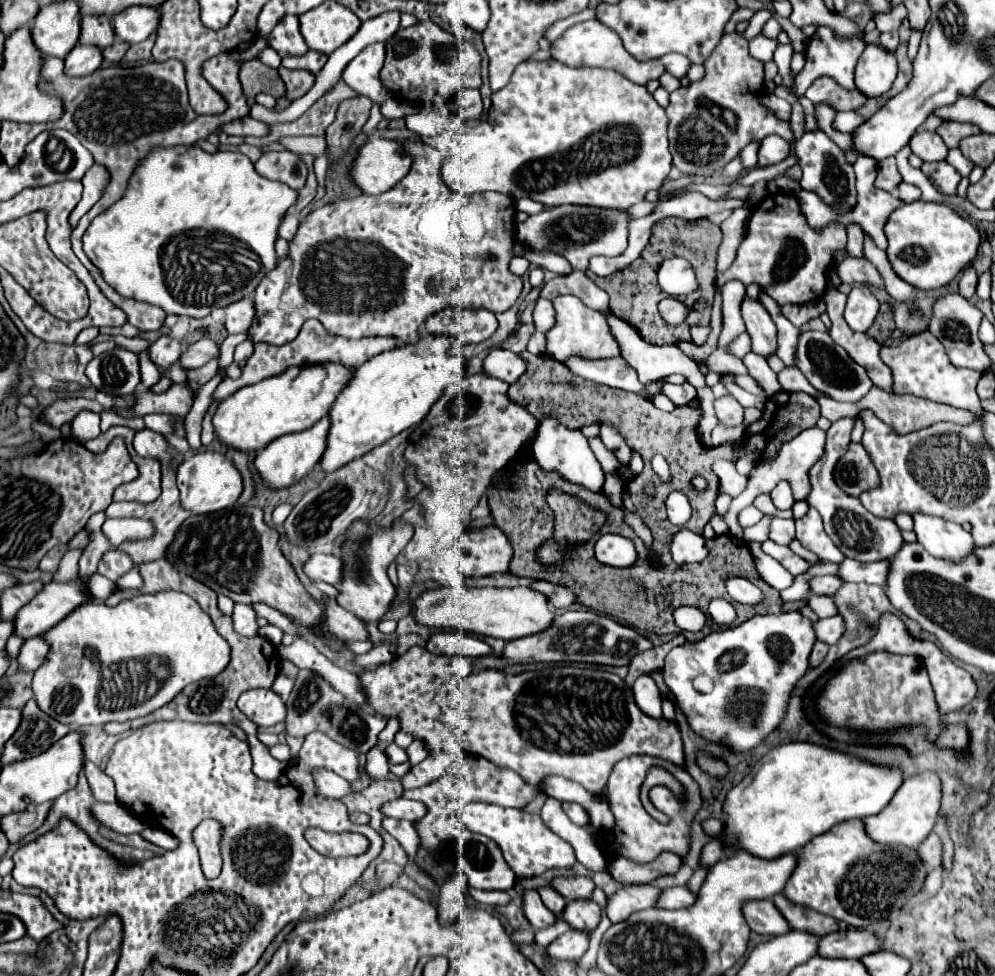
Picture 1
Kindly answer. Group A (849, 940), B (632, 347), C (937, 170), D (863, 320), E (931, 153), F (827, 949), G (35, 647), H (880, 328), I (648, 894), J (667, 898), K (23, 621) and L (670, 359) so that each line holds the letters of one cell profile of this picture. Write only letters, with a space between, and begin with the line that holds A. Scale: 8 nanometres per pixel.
A F
B L
C
D
E
G
H
I
J
K

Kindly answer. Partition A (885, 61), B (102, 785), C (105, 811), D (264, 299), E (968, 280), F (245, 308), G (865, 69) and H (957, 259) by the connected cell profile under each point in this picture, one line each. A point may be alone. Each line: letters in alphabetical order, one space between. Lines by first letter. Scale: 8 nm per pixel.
A G
B
C
D
E
F
H

